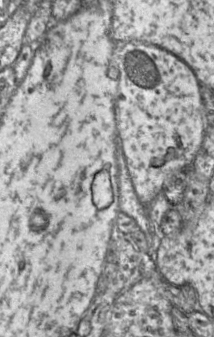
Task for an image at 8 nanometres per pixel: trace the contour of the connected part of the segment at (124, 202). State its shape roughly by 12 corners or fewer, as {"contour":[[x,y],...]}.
{"contour":[[117,148],[119,208],[144,234],[150,218],[134,190],[125,158]]}

